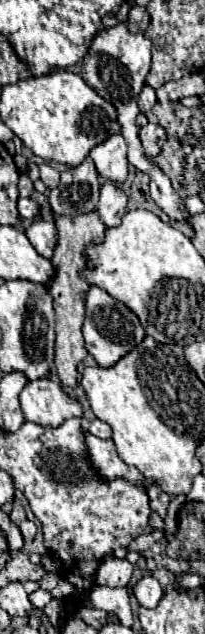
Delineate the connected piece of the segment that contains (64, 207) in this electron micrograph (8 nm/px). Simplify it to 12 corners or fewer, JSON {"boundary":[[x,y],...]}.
{"boundary":[[91,157],[61,173],[49,201],[55,215],[97,207],[99,173]]}

